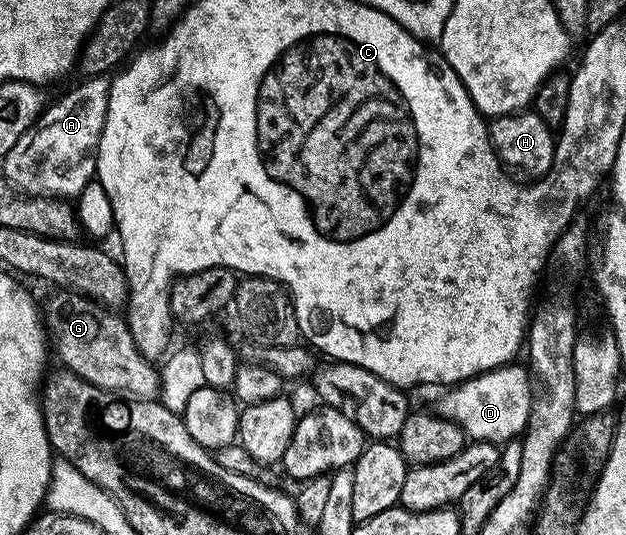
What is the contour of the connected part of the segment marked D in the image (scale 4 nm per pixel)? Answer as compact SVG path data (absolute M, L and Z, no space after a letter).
M511 363L501 369L489 369L477 377L450 387L438 401L436 412L440 417L455 421L466 432L470 441L505 443L526 432L530 418L530 404L534 402L532 377L525 364Z

